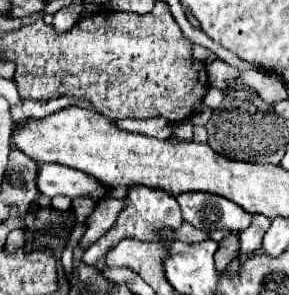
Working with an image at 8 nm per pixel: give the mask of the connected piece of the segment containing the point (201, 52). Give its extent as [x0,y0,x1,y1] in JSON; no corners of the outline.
[192,45,217,63]

